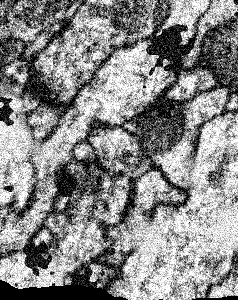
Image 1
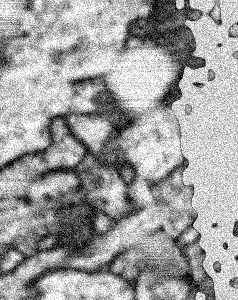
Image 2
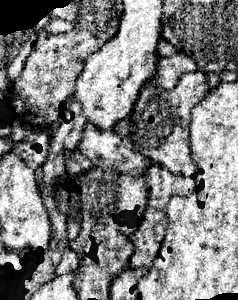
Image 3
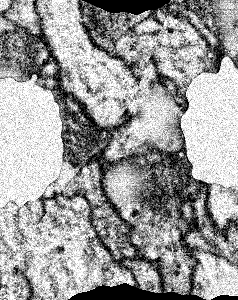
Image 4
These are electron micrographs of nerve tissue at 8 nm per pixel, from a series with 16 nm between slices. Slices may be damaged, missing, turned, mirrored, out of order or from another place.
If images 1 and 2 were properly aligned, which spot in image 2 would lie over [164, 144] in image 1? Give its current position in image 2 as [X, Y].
[110, 141]

